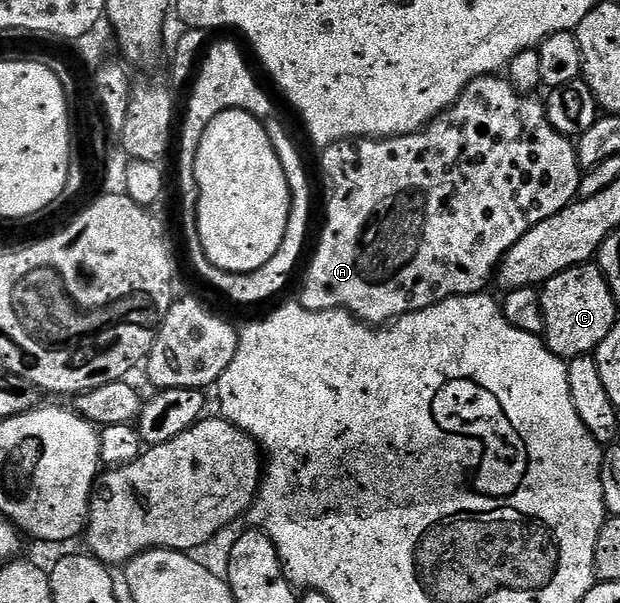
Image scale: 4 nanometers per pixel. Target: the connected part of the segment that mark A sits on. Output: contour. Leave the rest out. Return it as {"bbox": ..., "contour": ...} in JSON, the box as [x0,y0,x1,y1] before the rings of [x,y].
{"bbox":[301,74,581,325],"contour":[[[502,74],[482,75],[463,90],[452,107],[442,111],[422,131],[414,131],[411,135],[393,135],[390,139],[344,141],[322,148],[323,171],[331,182],[331,196],[327,199],[327,224],[323,227],[323,236],[307,267],[307,280],[303,283],[301,296],[303,307],[310,311],[348,311],[368,325],[386,325],[411,311],[429,309],[441,301],[452,299],[454,295],[480,294],[490,279],[492,282],[500,261],[507,256],[509,249],[513,249],[513,245],[517,245],[517,241],[521,241],[529,229],[576,202],[579,195],[581,168],[575,156],[575,143],[549,125],[544,100],[535,98],[518,91]]]}

